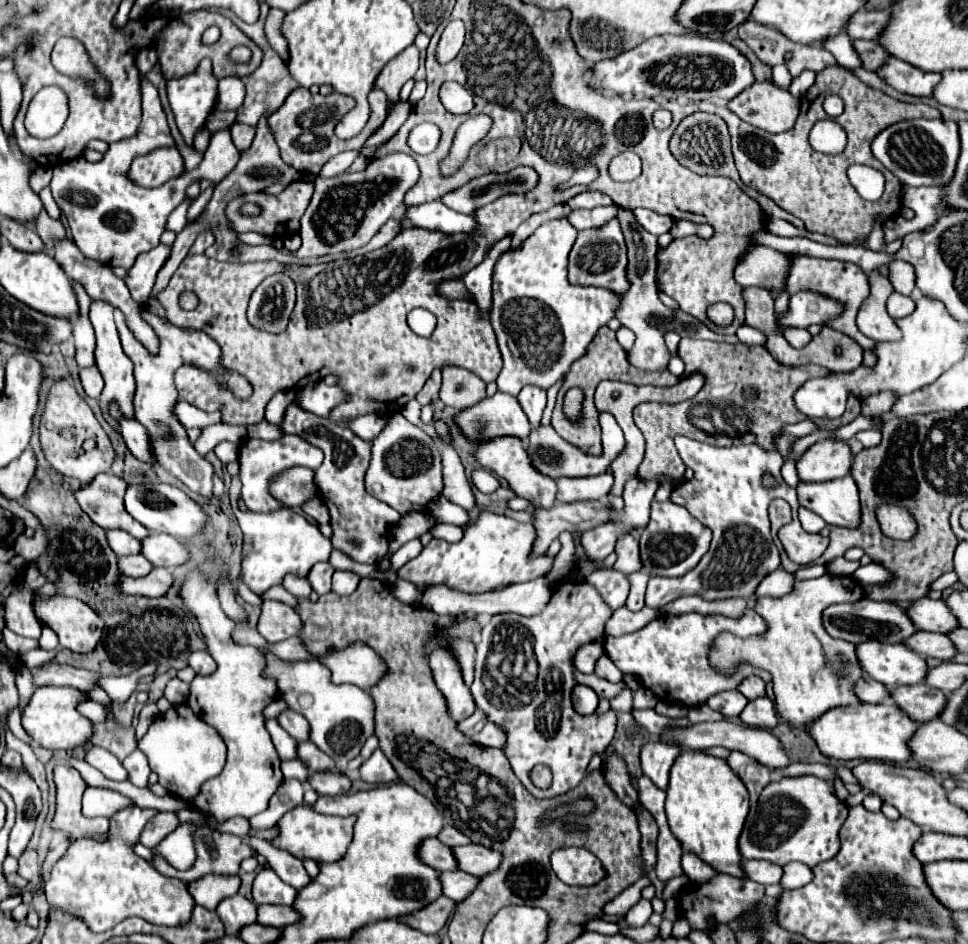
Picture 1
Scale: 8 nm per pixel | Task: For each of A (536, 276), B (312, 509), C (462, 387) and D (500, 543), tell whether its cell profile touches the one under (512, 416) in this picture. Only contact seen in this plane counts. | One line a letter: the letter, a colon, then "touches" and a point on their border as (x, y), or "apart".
A: touches (507, 393)
B: apart
C: touches (473, 403)
D: apart

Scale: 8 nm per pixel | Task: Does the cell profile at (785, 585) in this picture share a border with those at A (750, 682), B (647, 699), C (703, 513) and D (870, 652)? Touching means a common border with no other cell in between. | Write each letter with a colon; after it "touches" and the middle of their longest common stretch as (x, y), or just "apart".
A: apart
B: apart
C: touches (764, 577)
D: apart

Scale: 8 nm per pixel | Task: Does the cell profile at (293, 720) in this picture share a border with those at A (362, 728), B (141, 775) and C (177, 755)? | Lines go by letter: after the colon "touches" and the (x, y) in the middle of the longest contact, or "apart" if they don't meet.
A: touches (305, 718)
B: apart
C: apart

